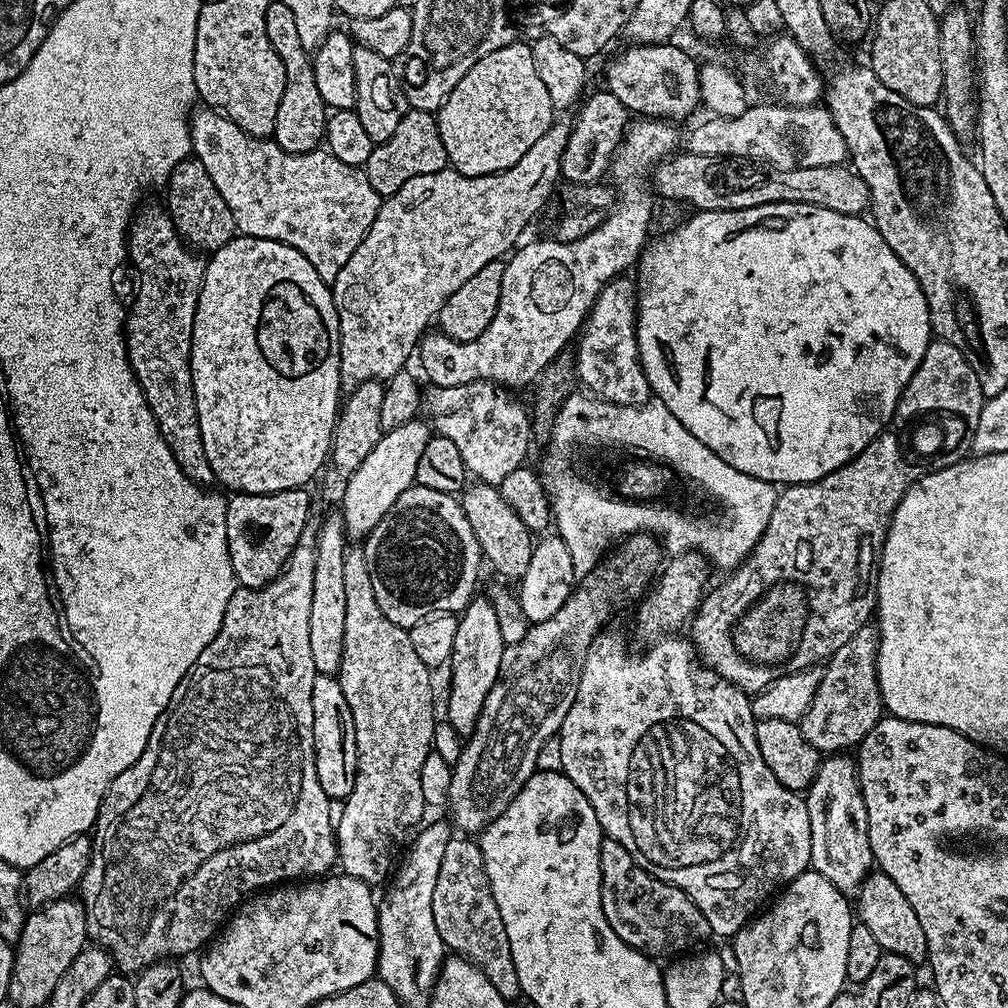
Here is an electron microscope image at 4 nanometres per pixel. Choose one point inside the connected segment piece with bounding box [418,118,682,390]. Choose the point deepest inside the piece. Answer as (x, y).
(549, 288)

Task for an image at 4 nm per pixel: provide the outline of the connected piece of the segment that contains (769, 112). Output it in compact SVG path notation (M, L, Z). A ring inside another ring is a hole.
M753 103L737 116L707 118L689 136L687 133L687 151L706 154L706 158L727 156L772 164L775 168L843 165L849 159L846 138L842 138L827 107L789 108L787 104L771 103Z

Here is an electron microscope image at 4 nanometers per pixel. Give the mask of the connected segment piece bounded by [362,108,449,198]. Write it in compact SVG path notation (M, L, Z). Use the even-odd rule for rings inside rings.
M409 108L398 130L394 130L394 135L386 138L386 142L373 147L370 158L362 167L366 178L370 178L370 186L374 186L381 198L393 196L407 180L418 178L418 174L434 174L449 167L446 146L442 146L435 115L426 110Z

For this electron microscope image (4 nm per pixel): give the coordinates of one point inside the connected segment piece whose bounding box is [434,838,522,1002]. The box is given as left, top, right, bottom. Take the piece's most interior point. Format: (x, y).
(467, 917)

